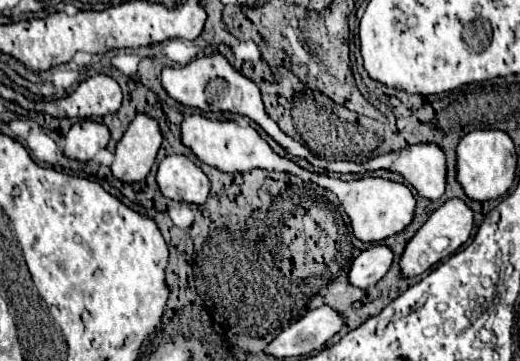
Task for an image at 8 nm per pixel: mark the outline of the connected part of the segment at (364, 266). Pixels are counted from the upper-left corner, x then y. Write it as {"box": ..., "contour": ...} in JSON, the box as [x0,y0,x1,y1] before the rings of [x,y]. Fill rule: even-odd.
{"box":[349,243,393,289],"contour":[[[381,243],[371,245],[353,261],[349,271],[349,283],[361,289],[373,287],[387,275],[391,263],[393,263],[393,251],[387,245]]]}

